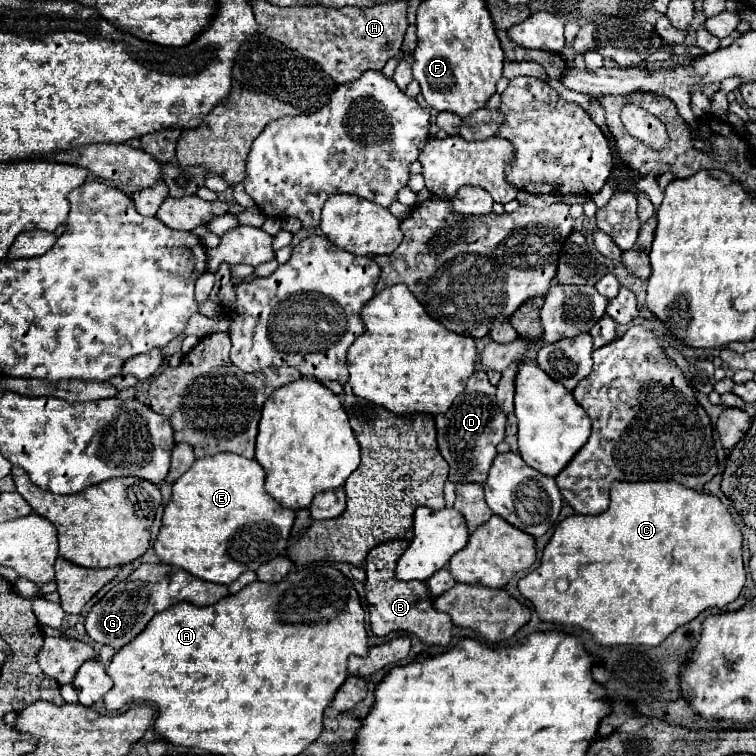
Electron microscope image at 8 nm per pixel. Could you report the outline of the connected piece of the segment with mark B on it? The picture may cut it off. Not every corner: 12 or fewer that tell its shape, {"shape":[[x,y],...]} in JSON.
{"shape":[[408,542],[366,558],[366,602],[376,636],[412,632],[450,644],[452,620],[425,582],[396,580]]}

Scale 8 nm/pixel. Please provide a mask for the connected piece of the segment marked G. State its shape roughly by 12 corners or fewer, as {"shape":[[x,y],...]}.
{"shape":[[142,564],[90,608],[94,642],[120,650],[178,602],[210,606],[228,586]]}

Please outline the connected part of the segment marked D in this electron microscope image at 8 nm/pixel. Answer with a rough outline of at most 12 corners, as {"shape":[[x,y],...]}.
{"shape":[[476,370],[436,416],[450,480],[484,484],[506,416]]}

